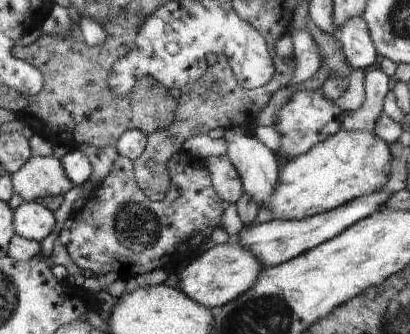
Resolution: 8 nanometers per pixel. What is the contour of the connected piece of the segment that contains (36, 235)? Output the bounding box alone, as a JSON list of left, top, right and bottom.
[16,202,55,242]

